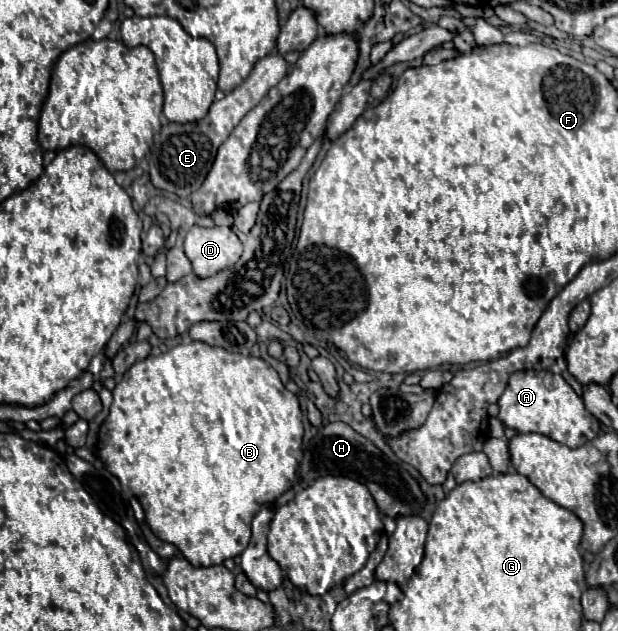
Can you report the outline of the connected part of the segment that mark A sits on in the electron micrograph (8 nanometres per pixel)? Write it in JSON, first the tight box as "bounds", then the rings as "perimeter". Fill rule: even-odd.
{"bounds":[498,371,600,447],"perimeter":[[[516,371],[510,375],[506,391],[498,399],[498,419],[518,433],[540,433],[568,447],[580,447],[592,441],[600,431],[600,421],[586,411],[574,389],[550,371]]]}

